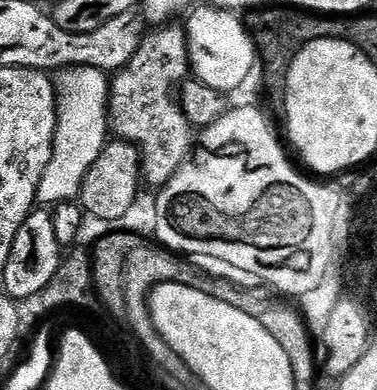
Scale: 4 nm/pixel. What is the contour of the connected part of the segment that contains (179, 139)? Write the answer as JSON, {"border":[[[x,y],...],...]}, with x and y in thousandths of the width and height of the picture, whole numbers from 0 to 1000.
{"border":[[[454,56],[411,69],[377,95],[377,115],[350,138],[345,156],[326,174],[300,187],[286,215],[286,318],[300,346],[318,359],[363,374],[377,395],[377,459],[408,487],[427,485],[467,446],[467,436],[491,415],[520,369],[520,338],[493,300],[493,279],[462,249],[462,233],[507,192],[504,110],[493,74],[480,59]]]}

